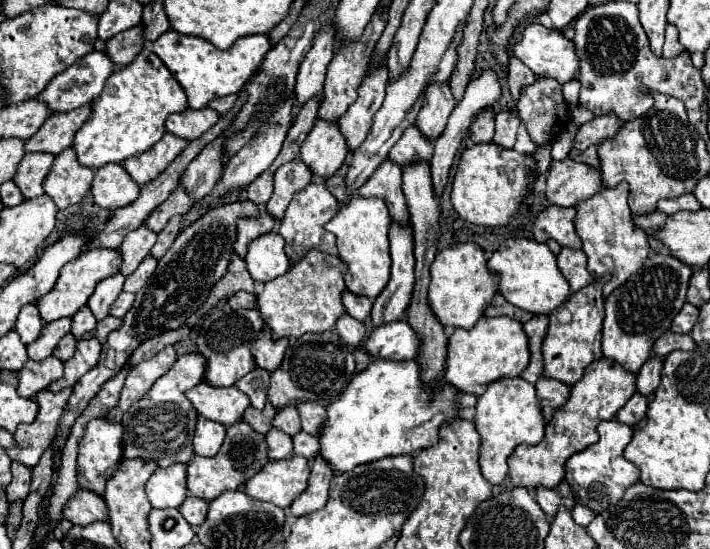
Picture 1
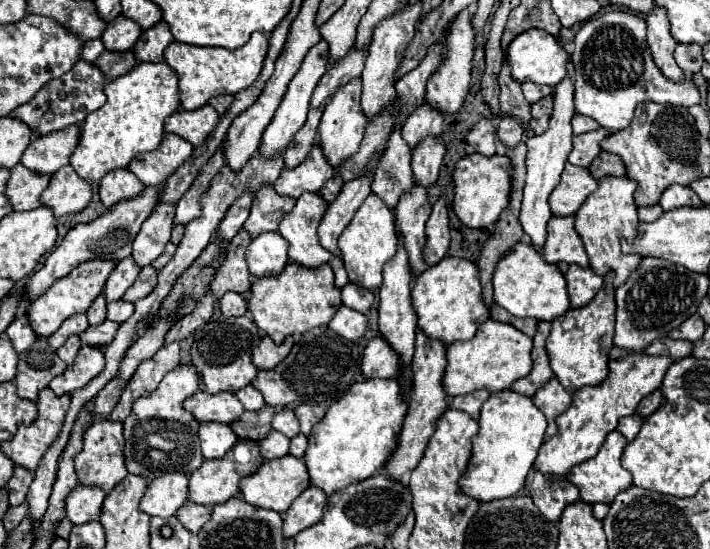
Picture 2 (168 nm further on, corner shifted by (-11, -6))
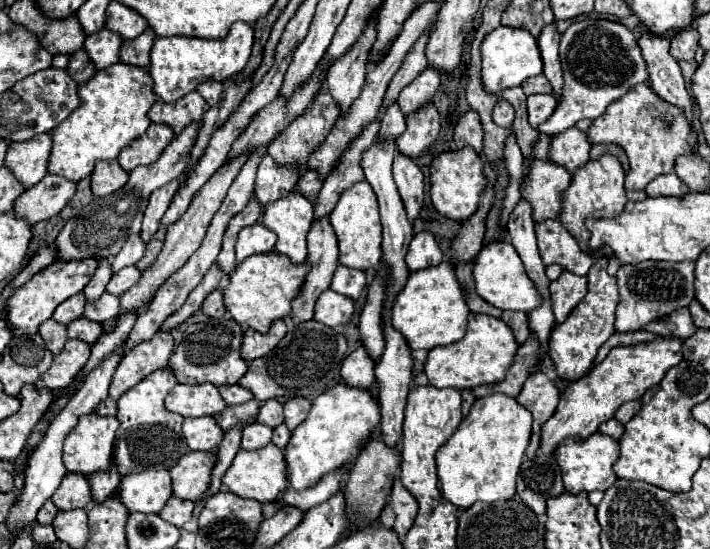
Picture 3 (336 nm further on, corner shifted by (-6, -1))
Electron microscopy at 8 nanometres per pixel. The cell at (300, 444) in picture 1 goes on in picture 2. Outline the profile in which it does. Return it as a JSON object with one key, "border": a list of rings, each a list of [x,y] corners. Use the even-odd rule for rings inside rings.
{"border":[[[295,435],[293,439],[291,439],[291,447],[289,447],[289,453],[293,455],[293,457],[303,457],[305,455],[305,449],[307,449],[307,437],[305,435]]]}

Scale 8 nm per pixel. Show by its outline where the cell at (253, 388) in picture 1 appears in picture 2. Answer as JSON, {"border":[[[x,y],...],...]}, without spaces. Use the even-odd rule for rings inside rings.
{"border":[[[247,385],[247,387],[239,389],[239,391],[235,393],[235,397],[241,401],[241,405],[243,405],[247,411],[259,411],[259,407],[265,405],[263,395],[261,395],[253,385]]]}

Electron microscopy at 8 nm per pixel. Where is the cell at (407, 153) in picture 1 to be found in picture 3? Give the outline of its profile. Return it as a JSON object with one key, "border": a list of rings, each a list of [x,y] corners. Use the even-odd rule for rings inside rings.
{"border":[[[426,68],[410,86],[406,86],[398,96],[398,106],[404,116],[418,112],[422,106],[432,102],[440,86],[440,74],[432,68]]]}

